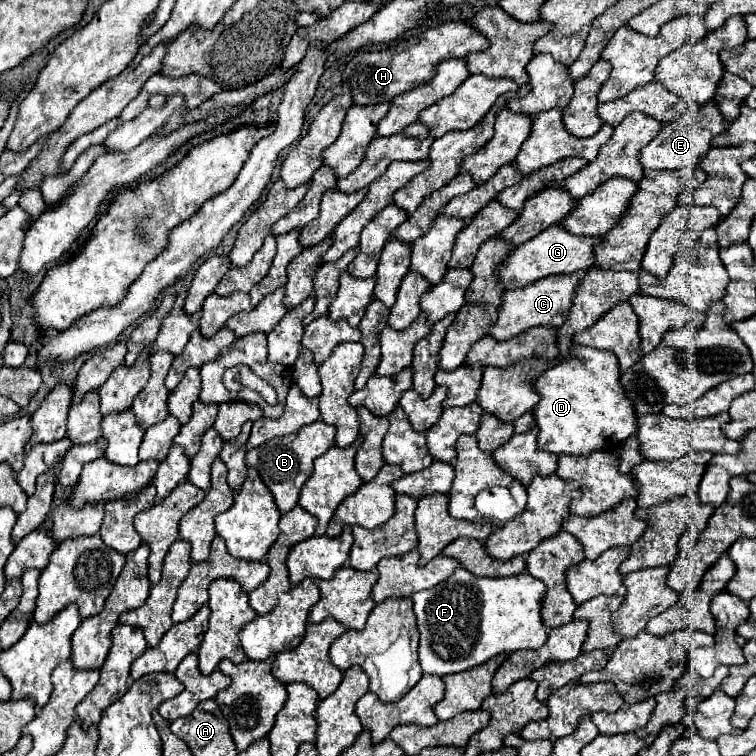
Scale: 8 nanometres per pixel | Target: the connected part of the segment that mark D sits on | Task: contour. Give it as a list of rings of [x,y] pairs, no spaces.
[[[573,346],[573,354],[549,368],[535,382],[541,402],[533,408],[539,428],[539,448],[551,454],[589,456],[597,450],[613,450],[629,436],[637,434],[635,408],[619,384],[617,356],[607,350]]]

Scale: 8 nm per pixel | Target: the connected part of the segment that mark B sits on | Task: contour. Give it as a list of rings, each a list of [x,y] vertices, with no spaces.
[[[317,420],[309,426],[303,426],[299,434],[289,434],[289,436],[281,436],[281,438],[277,436],[277,438],[263,442],[255,450],[249,450],[245,462],[247,462],[247,466],[253,466],[259,472],[261,480],[273,492],[279,510],[285,514],[297,506],[299,492],[313,474],[313,460],[335,446],[333,438],[335,438],[335,426],[325,424],[323,420]]]

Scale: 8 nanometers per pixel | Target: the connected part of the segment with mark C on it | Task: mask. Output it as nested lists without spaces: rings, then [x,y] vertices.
[[[579,270],[567,276],[551,276],[537,280],[535,284],[529,284],[525,288],[507,290],[503,296],[503,306],[499,308],[499,320],[489,330],[489,336],[497,340],[511,340],[535,326],[561,326],[563,320],[567,320],[567,310],[571,310],[571,298],[575,296],[577,284],[581,284],[585,274],[587,270]]]

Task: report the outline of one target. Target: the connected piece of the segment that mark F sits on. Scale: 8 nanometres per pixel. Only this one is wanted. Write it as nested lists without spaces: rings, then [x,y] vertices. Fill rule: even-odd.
[[[457,568],[453,576],[437,584],[435,588],[415,592],[411,598],[415,602],[415,616],[417,616],[417,626],[421,632],[419,640],[419,662],[425,674],[437,674],[437,676],[447,676],[447,674],[457,674],[465,672],[473,666],[485,664],[489,658],[501,654],[501,652],[515,652],[519,646],[543,646],[547,642],[547,628],[541,620],[541,600],[545,596],[545,584],[537,578],[533,578],[527,572],[521,572],[517,576],[509,578],[481,578],[465,568]]]

